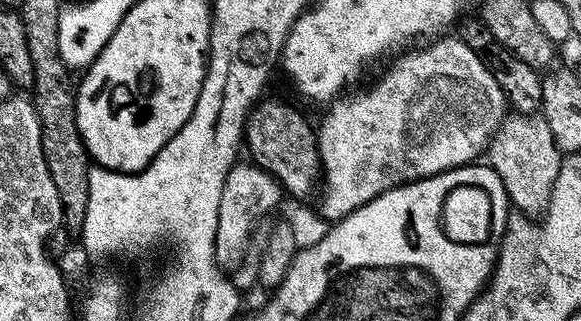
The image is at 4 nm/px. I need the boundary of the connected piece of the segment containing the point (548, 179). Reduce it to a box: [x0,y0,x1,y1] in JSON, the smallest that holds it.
[487,114,563,218]

